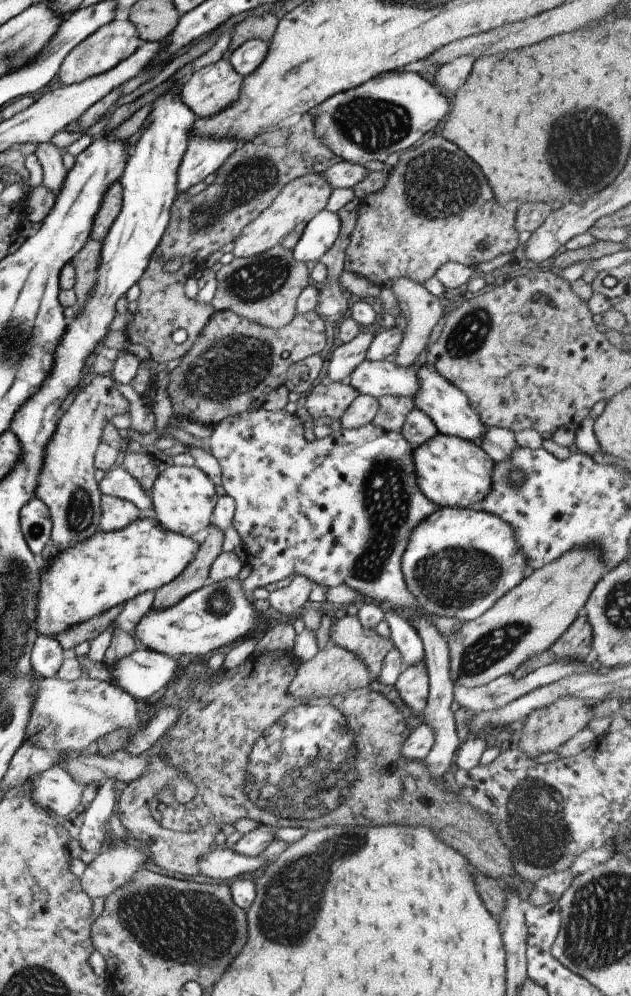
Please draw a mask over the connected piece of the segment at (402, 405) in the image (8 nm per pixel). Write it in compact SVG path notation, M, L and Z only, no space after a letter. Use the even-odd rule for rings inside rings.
M394 394L380 396L378 412L372 418L372 424L387 431L401 432L406 417L414 407L413 399L408 396L394 396Z

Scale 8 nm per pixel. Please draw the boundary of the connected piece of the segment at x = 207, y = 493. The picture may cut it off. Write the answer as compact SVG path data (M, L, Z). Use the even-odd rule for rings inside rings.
M163 466L151 490L152 509L156 521L166 530L192 538L211 524L211 516L219 496L215 484L205 472L194 467Z

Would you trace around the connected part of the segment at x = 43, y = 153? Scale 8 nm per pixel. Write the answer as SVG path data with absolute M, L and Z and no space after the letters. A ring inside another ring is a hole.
M42 142L36 144L34 154L38 157L40 164L43 168L42 184L52 190L56 197L59 190L62 190L62 184L66 180L67 169L62 164L61 149L54 146L52 142Z

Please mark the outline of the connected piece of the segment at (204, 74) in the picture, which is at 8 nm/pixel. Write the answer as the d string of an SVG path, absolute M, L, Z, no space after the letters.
M224 57L193 72L180 90L180 96L197 118L206 118L234 104L240 96L240 88L242 76L234 72Z

